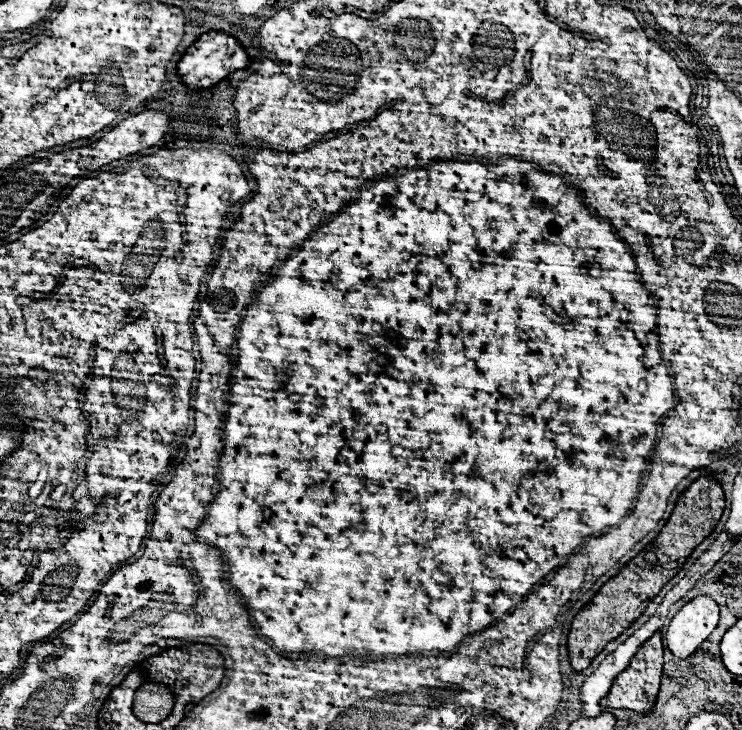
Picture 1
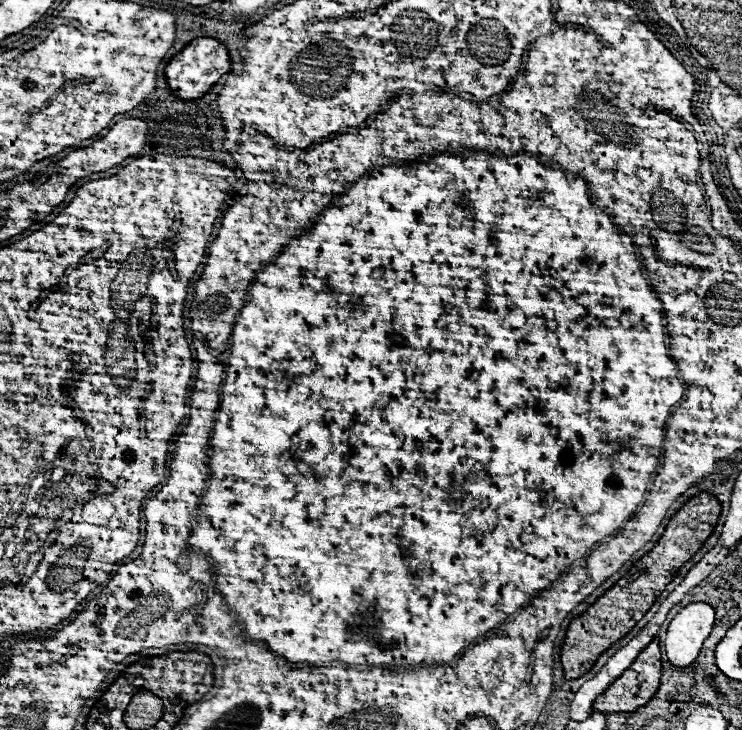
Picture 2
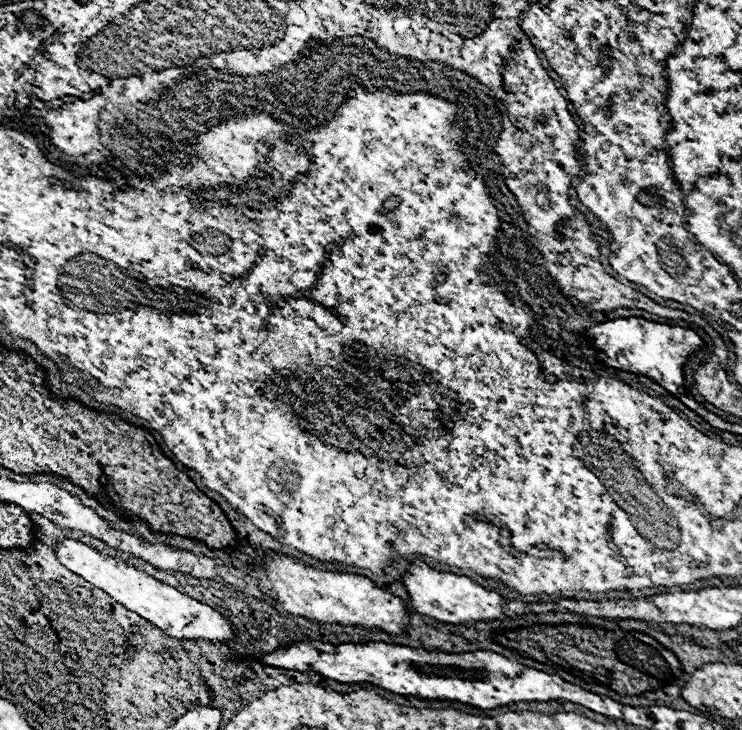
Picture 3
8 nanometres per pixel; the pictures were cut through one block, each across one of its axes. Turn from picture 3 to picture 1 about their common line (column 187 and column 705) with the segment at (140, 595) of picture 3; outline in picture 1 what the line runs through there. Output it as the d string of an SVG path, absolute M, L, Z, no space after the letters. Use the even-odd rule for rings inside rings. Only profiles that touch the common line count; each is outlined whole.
M696 596L672 618L666 644L678 658L688 658L712 634L718 624L718 604L710 596Z

